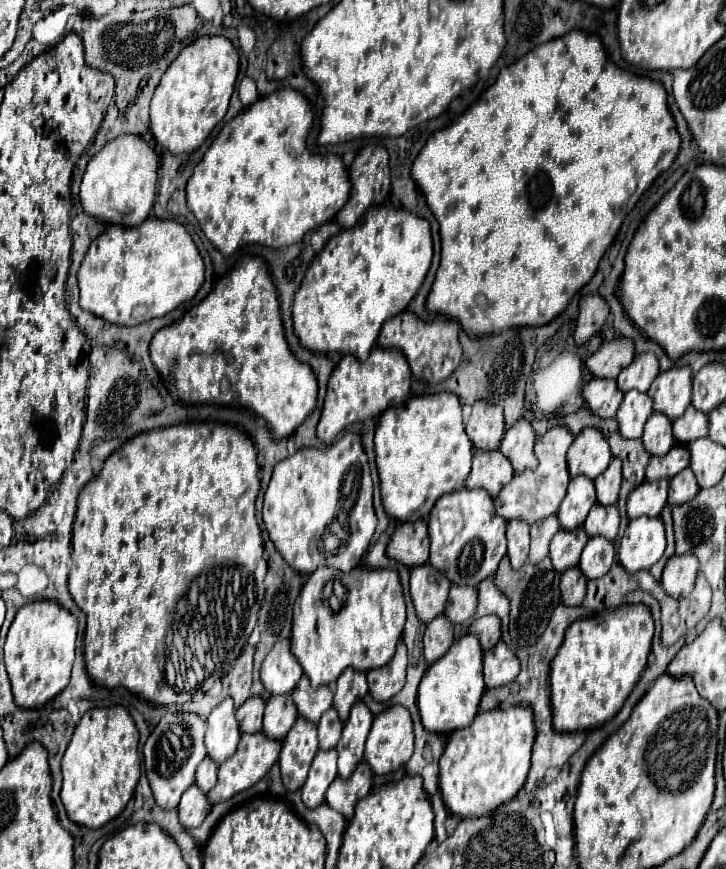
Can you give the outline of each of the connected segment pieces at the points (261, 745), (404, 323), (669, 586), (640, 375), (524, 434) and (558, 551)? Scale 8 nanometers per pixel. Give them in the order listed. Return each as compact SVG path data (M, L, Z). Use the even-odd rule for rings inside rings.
M255 732L255 734L243 734L241 736L241 742L239 742L239 748L237 752L227 758L221 766L219 766L219 780L217 780L217 786L209 792L209 798L211 802L223 802L247 788L251 788L255 782L259 782L269 770L271 766L279 760L279 754L281 754L281 740L273 740L269 736L265 736L263 732Z
M405 310L383 324L383 330L379 334L379 344L383 348L403 350L403 354L411 364L413 376L433 384L451 376L463 358L463 350L459 344L459 324L455 320L425 322L419 316L415 316L411 310Z
M693 554L671 556L663 568L663 578L661 578L665 592L673 598L689 596L695 586L697 568L699 568L699 560Z
M645 352L637 354L635 360L617 376L617 384L623 392L629 390L647 392L657 374L659 374L659 360L655 358L653 352Z
M521 418L505 432L499 450L509 458L515 472L523 472L525 468L535 466L533 444L535 444L535 430L529 420Z
M577 526L575 530L559 530L555 538L551 540L551 562L555 570L563 572L571 566L577 566L583 546L587 544L589 536L583 530L583 526Z

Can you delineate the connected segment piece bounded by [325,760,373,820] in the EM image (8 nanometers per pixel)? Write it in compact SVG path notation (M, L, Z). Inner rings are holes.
M361 760L349 778L337 776L331 782L325 800L333 810L343 814L347 820L351 820L355 812L355 804L369 794L371 786L373 786L373 772L367 766L367 762Z

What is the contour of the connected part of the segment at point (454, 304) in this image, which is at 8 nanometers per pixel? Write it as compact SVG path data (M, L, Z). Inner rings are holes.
M571 30L563 38L555 38L551 42L535 46L535 50L525 54L519 62L503 68L497 76L497 82L477 100L475 106L461 114L457 122L437 130L413 162L411 176L419 184L421 192L425 194L427 206L441 226L441 266L427 296L427 310L455 318L471 334L491 334L511 326L549 324L565 310L569 300L593 278L593 274L597 272L597 264L617 236L625 214L633 210L635 202L651 186L651 182L673 164L679 148L681 138L675 128L673 114L669 112L663 84L619 70L607 58L605 48L595 34Z

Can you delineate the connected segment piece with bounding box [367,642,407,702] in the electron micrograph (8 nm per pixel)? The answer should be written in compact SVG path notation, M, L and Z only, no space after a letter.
M399 642L391 662L367 672L371 696L377 702L387 702L389 698L393 698L405 684L405 668L407 668L407 646Z

